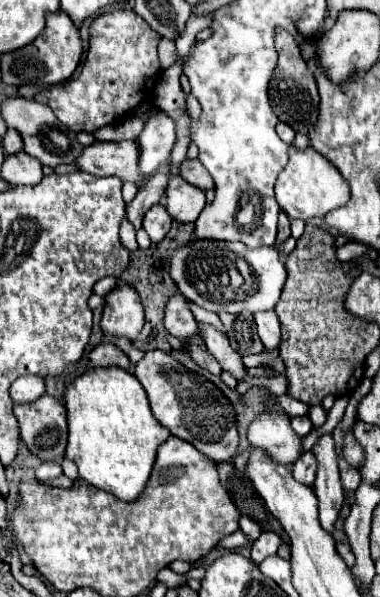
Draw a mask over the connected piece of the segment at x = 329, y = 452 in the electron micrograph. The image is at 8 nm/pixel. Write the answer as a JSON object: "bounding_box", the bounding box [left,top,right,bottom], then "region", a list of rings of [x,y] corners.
{"bounding_box":[310,433,344,533],"region":[[[332,433],[322,435],[310,451],[318,455],[318,475],[314,481],[314,493],[320,501],[320,523],[328,533],[332,533],[340,507],[344,505],[344,489],[340,483],[338,455]]]}

